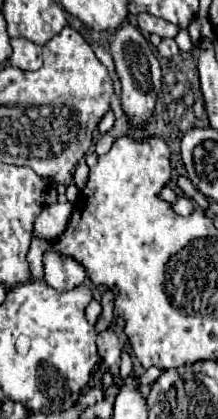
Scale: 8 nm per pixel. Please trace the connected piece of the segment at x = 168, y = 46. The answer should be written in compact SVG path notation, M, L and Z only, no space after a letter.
M164 38L164 40L158 44L158 54L160 54L162 58L172 58L172 56L176 56L178 52L180 52L180 50L178 50L174 38Z

